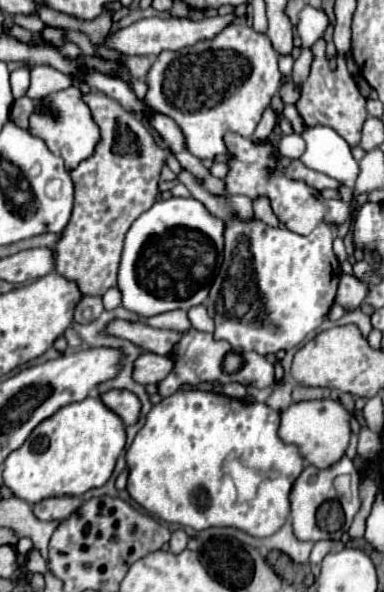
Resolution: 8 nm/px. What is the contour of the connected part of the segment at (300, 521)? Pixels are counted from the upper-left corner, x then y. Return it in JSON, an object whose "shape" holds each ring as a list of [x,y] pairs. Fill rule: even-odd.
{"shape":[[[343,457],[341,461],[337,461],[335,465],[331,465],[331,467],[327,467],[327,469],[317,469],[317,467],[313,467],[313,465],[305,467],[303,473],[301,473],[301,477],[295,481],[293,491],[291,491],[291,523],[293,523],[295,537],[301,539],[301,541],[321,541],[321,539],[335,539],[335,541],[337,541],[337,539],[341,539],[341,535],[347,533],[347,529],[349,529],[349,525],[351,525],[351,521],[353,521],[353,517],[357,515],[359,509],[361,509],[361,499],[359,499],[359,473],[357,473],[357,469],[355,469],[355,465],[353,465],[353,461],[351,461],[349,457]],[[339,473],[349,473],[349,475],[351,475],[351,491],[353,491],[351,501],[341,499],[341,497],[337,495],[337,491],[335,491],[333,479],[335,479]],[[331,499],[341,503],[341,507],[343,507],[343,511],[345,511],[345,517],[347,517],[345,525],[343,525],[339,531],[335,531],[335,533],[329,533],[329,531],[319,529],[319,527],[317,527],[317,521],[315,521],[317,509],[319,509],[325,501],[331,501]]]}

